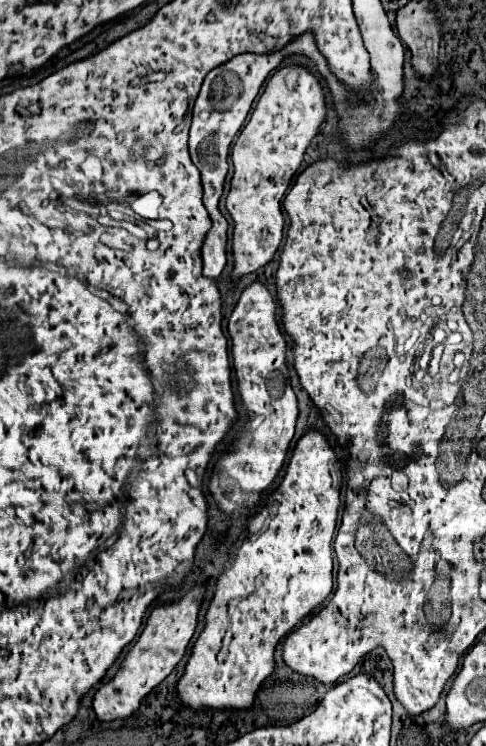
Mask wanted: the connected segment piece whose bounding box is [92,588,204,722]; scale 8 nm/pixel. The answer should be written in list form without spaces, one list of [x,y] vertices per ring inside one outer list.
[[[196,588],[188,596],[180,598],[178,602],[160,606],[150,614],[144,632],[140,634],[138,642],[126,654],[120,672],[112,678],[112,682],[104,684],[94,696],[92,706],[94,706],[94,712],[100,720],[112,722],[112,720],[118,720],[118,718],[132,716],[138,710],[142,698],[172,672],[172,668],[184,656],[186,646],[190,644],[190,638],[196,630],[198,610],[200,610],[202,598],[204,598],[204,590]]]

